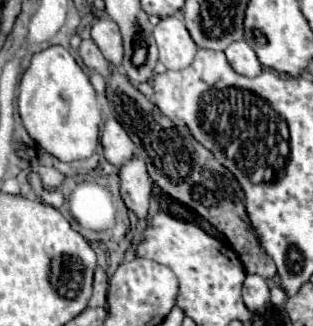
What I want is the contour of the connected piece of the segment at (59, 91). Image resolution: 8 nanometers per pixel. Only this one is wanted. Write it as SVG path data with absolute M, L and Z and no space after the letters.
M51 45L33 55L29 69L23 73L19 85L19 115L27 129L27 133L51 155L61 161L77 161L87 159L93 155L99 143L99 125L101 125L102 111L112 113L114 109L106 96L106 81L96 72L87 72L81 62L77 65L75 57L61 45Z

